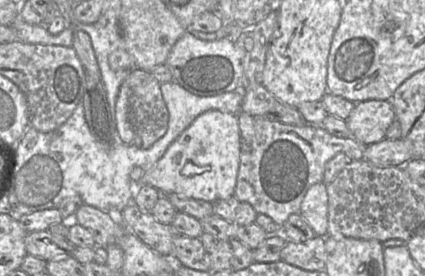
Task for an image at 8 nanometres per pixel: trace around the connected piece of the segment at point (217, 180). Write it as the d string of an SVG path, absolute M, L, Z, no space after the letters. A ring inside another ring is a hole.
M209 110L194 119L168 147L156 165L138 181L137 187L150 185L162 194L178 195L213 203L234 195L240 164L238 116Z

